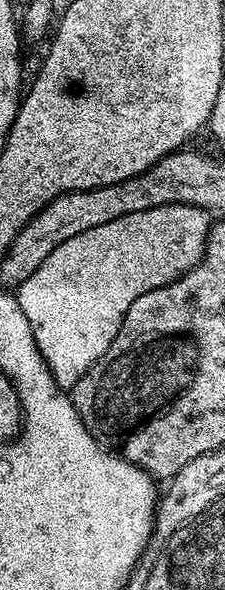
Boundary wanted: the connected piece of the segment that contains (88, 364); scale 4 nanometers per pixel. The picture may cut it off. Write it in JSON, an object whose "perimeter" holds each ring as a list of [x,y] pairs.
{"perimeter":[[[170,203],[154,209],[146,209],[142,213],[130,213],[126,217],[118,217],[118,221],[106,221],[106,225],[98,225],[98,229],[86,229],[86,233],[78,233],[78,237],[74,237],[72,242],[63,243],[60,250],[50,253],[50,257],[46,257],[46,261],[42,261],[42,265],[38,265],[35,273],[19,285],[16,289],[16,296],[22,306],[22,313],[30,321],[31,331],[34,333],[39,351],[48,363],[48,370],[51,371],[54,381],[60,388],[71,389],[96,364],[98,357],[102,357],[102,353],[106,353],[106,349],[110,349],[114,337],[118,337],[118,329],[122,329],[122,321],[126,317],[126,313],[130,313],[130,305],[134,305],[134,301],[138,301],[138,297],[142,297],[142,293],[150,293],[154,289],[164,287],[185,275],[190,268],[200,264],[200,260],[204,257],[204,246],[208,244],[209,228],[209,212],[203,207],[194,207],[191,203]]]}

